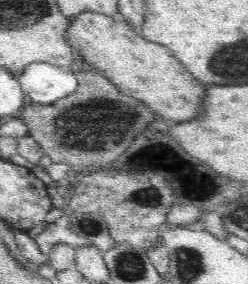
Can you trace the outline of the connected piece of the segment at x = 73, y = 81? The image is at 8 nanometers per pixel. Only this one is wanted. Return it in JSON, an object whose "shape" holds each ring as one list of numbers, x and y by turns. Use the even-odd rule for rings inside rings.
{"shape":[[46,62,27,65,16,77,28,102,52,104,71,95,78,87,78,78,71,67]]}

